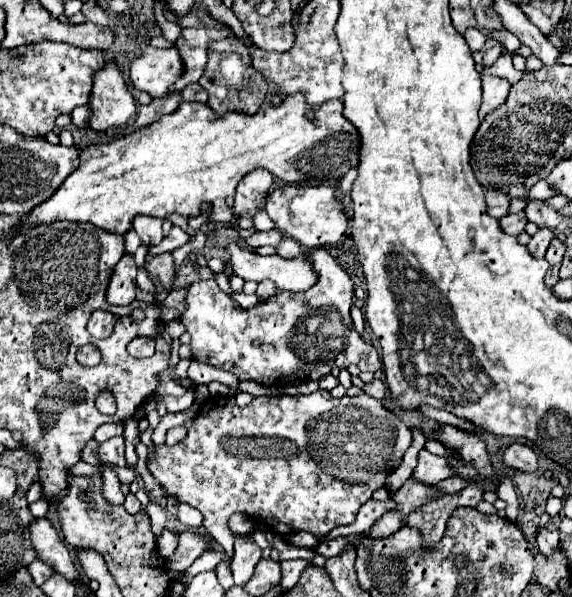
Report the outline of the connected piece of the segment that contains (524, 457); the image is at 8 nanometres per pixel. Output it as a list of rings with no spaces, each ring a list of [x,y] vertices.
[[[513,442],[503,452],[503,464],[521,472],[533,472],[537,468],[537,454],[531,446]]]

